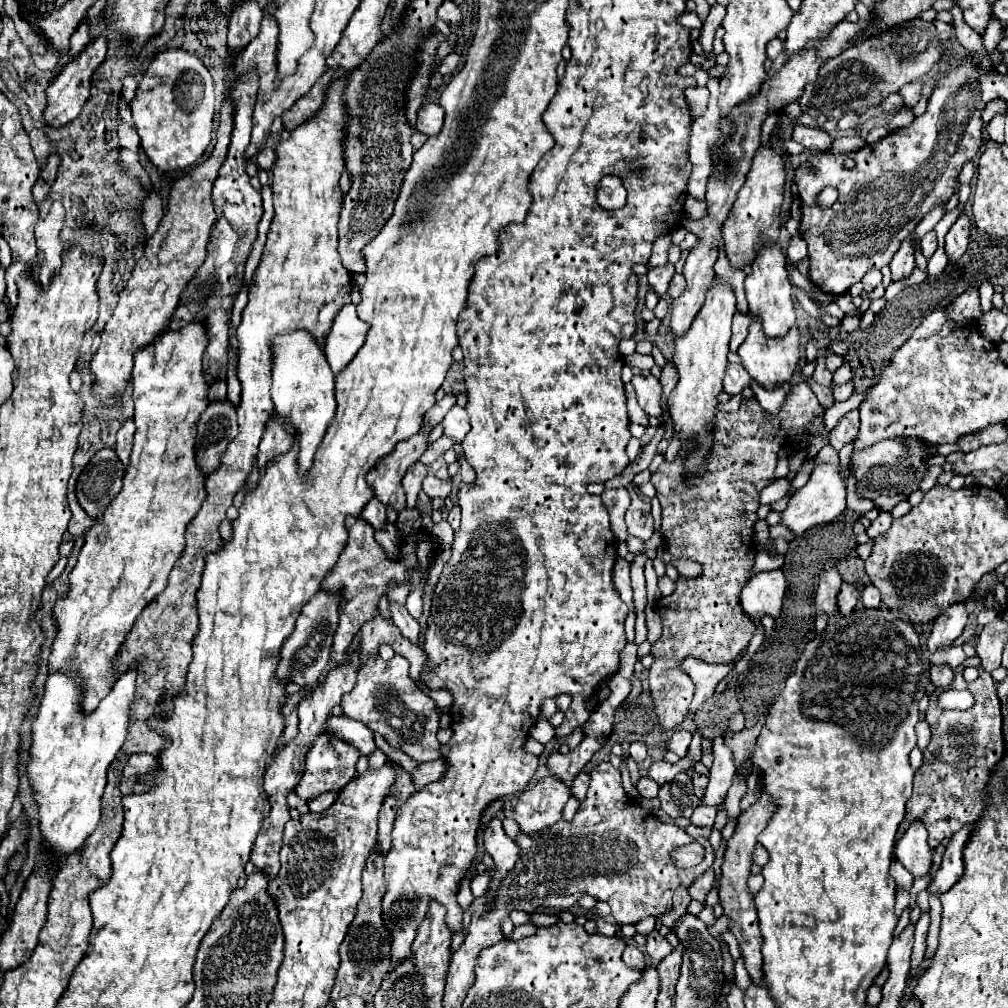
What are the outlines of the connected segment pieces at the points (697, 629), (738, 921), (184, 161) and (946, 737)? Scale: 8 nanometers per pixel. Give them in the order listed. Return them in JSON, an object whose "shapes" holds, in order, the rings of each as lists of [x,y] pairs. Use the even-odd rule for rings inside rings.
{"shapes":[[[[800,382],[790,388],[777,415],[766,412],[758,404],[756,398],[742,400],[738,412],[716,414],[714,428],[712,428],[712,446],[710,446],[710,454],[704,464],[702,474],[698,474],[696,478],[690,478],[690,482],[682,478],[686,472],[684,458],[686,458],[687,450],[695,447],[694,442],[683,447],[672,462],[660,464],[660,468],[652,474],[652,484],[658,490],[656,498],[660,500],[660,506],[662,506],[662,534],[664,534],[668,552],[672,554],[672,558],[692,558],[704,566],[704,572],[700,578],[694,578],[694,580],[680,578],[676,582],[676,590],[668,598],[660,598],[656,602],[656,610],[662,618],[664,632],[660,640],[652,644],[652,650],[650,650],[654,656],[654,664],[648,670],[648,682],[650,682],[650,694],[654,698],[654,710],[658,714],[658,722],[664,728],[676,728],[682,722],[684,714],[690,708],[692,696],[694,696],[694,684],[690,676],[684,674],[680,668],[682,660],[686,656],[694,656],[694,658],[702,658],[708,664],[732,662],[748,646],[750,638],[754,636],[756,628],[752,620],[744,616],[738,596],[750,576],[750,568],[756,556],[756,548],[752,546],[752,534],[754,534],[754,524],[758,522],[756,518],[756,510],[760,506],[758,496],[760,496],[760,490],[774,480],[778,452],[782,450],[782,447],[790,444],[791,437],[794,435],[810,432],[812,420],[824,418],[824,412],[826,410],[816,400],[808,382]]],[[[762,792],[758,802],[738,818],[736,832],[728,840],[728,848],[726,848],[724,864],[722,864],[722,878],[720,878],[720,902],[722,902],[724,914],[730,920],[728,930],[736,936],[736,940],[740,944],[740,954],[742,954],[744,964],[746,964],[746,970],[752,976],[752,982],[756,982],[756,984],[760,984],[762,978],[764,978],[764,974],[762,974],[762,952],[760,952],[764,938],[762,938],[760,928],[758,928],[758,914],[756,914],[756,908],[754,908],[754,896],[750,894],[746,880],[748,880],[750,868],[752,868],[752,856],[750,854],[756,846],[756,838],[766,828],[774,808],[776,806],[772,804],[772,798],[768,798],[768,794]]],[[[168,48],[160,52],[144,72],[136,88],[136,96],[130,102],[134,124],[140,136],[140,146],[154,166],[160,170],[184,170],[194,166],[206,152],[212,140],[212,118],[214,118],[214,86],[208,68],[194,54],[182,48]]],[[[966,658],[962,666],[954,670],[954,682],[948,686],[950,690],[970,690],[974,696],[974,704],[968,710],[942,710],[938,706],[938,696],[942,690],[934,690],[930,696],[926,722],[932,730],[930,744],[922,750],[924,764],[916,770],[914,778],[914,794],[906,804],[906,818],[898,830],[896,842],[908,830],[908,824],[914,820],[922,822],[928,828],[930,838],[936,838],[936,846],[944,838],[952,838],[962,826],[974,824],[984,810],[988,800],[986,782],[992,766],[1000,762],[1004,756],[1004,738],[1002,738],[1002,714],[1000,700],[996,696],[996,682],[992,676],[980,666],[980,658]],[[966,666],[978,666],[980,676],[976,682],[966,684],[962,672]]]]}

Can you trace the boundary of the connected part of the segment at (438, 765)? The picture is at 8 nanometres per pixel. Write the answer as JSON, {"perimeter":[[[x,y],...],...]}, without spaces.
{"perimeter":[[[440,758],[440,760],[436,760],[436,762],[418,764],[416,770],[414,770],[410,776],[412,776],[412,782],[414,782],[416,790],[420,790],[420,788],[424,788],[424,786],[430,784],[430,782],[440,780],[442,774],[444,774],[444,770],[446,770],[446,760]]]}

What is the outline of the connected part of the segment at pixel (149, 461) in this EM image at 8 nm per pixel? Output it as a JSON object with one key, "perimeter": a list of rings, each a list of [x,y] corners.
{"perimeter":[[[188,324],[176,332],[160,334],[152,344],[136,354],[132,370],[136,434],[122,490],[104,510],[102,522],[96,522],[96,526],[86,532],[78,562],[68,576],[68,594],[56,600],[52,610],[56,620],[56,638],[48,656],[48,672],[70,672],[78,676],[84,714],[90,714],[110,692],[114,682],[112,660],[132,630],[138,614],[166,588],[168,574],[184,552],[186,526],[204,502],[206,476],[198,470],[194,458],[196,422],[208,406],[208,384],[204,384],[202,372],[204,344],[208,344],[208,340],[204,340],[204,328],[200,324]]]}

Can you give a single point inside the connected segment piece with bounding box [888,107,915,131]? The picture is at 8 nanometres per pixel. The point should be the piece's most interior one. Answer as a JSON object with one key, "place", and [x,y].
{"place":[902,118]}

